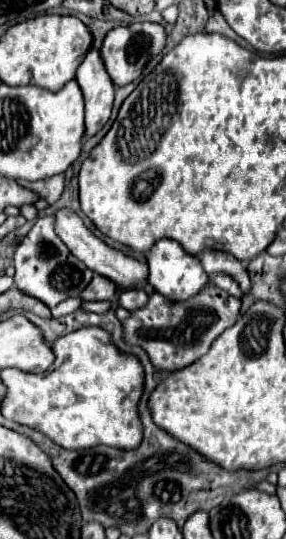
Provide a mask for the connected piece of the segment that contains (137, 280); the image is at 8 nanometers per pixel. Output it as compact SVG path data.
M62 208L56 212L56 234L64 240L64 244L70 248L72 254L76 254L78 260L82 260L88 268L92 268L96 274L110 278L112 282L116 282L118 286L130 290L130 288L142 288L142 284L148 280L148 266L112 246L108 246L104 240L100 240L98 236L94 236L94 232L90 228L84 226L82 218L78 214L74 214L68 208Z

